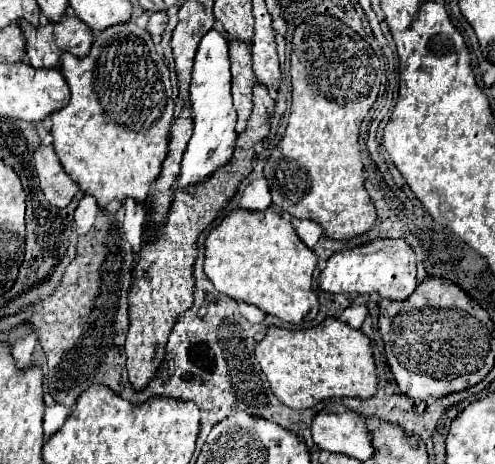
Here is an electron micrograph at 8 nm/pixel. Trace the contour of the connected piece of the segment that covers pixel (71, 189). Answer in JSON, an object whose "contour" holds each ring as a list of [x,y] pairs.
{"contour":[[[40,146],[34,152],[34,162],[36,162],[36,170],[38,170],[40,188],[46,196],[46,200],[52,206],[66,208],[72,202],[72,198],[76,196],[78,184],[72,182],[70,176],[64,172],[54,148],[52,146]]]}

